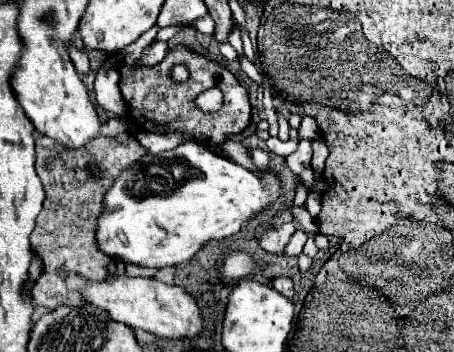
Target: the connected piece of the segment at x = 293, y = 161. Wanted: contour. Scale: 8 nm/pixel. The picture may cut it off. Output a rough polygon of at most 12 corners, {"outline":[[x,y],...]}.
{"outline":[[301,139],[287,165],[295,175],[311,163],[311,139]]}

